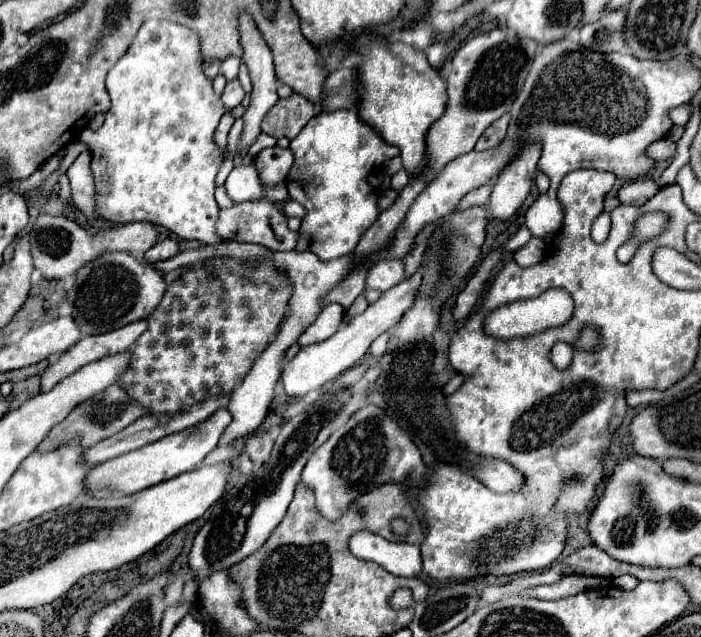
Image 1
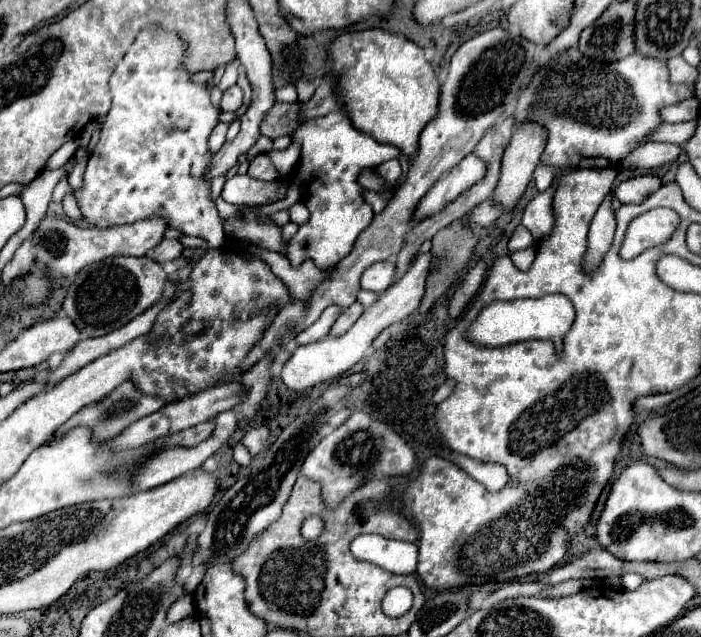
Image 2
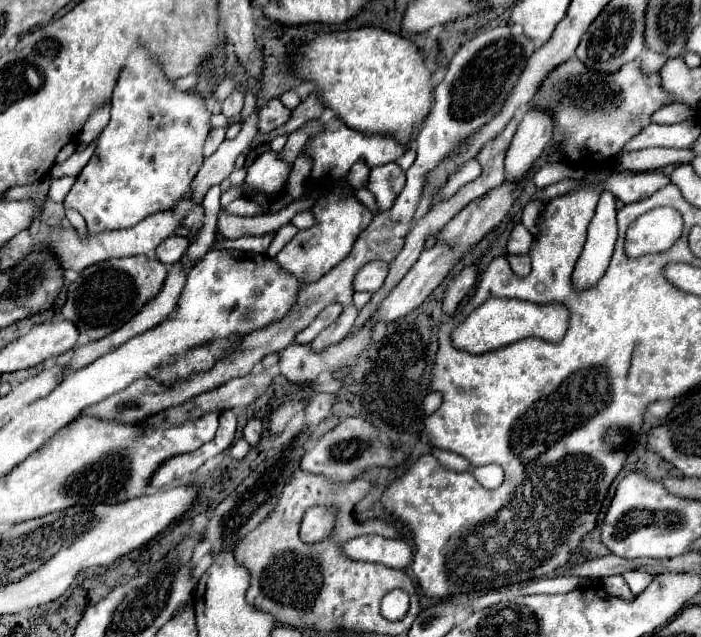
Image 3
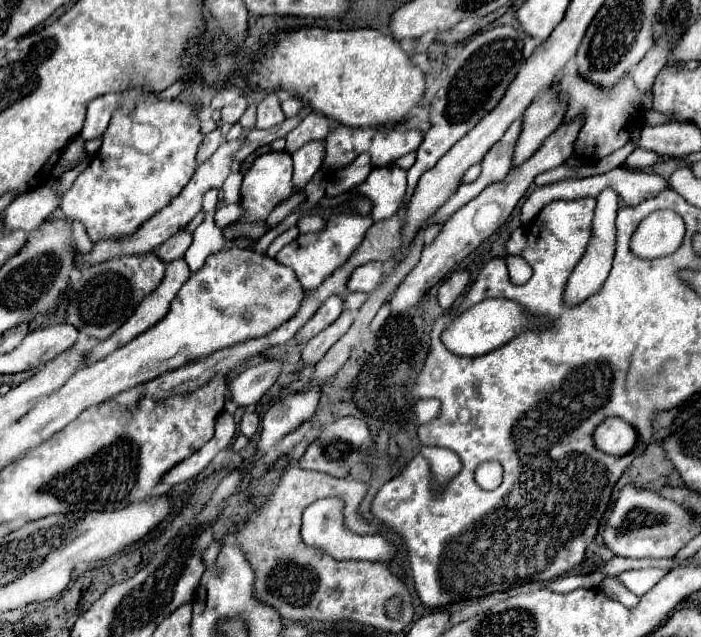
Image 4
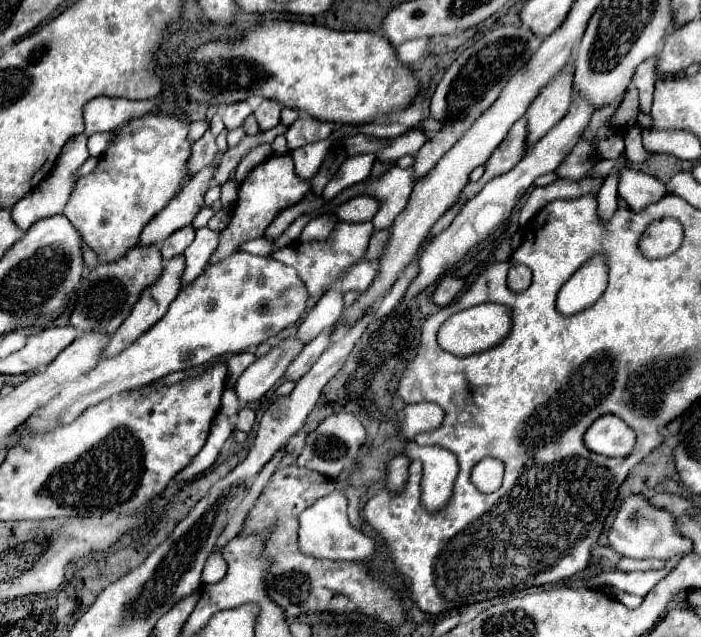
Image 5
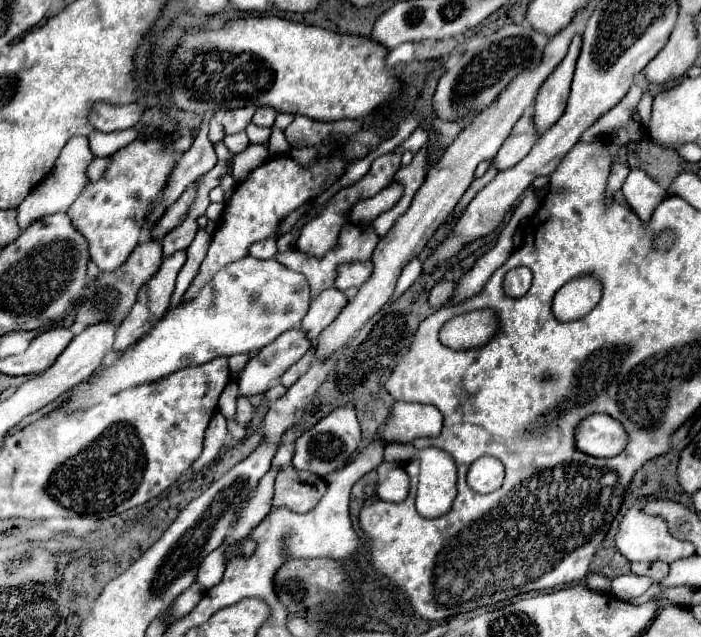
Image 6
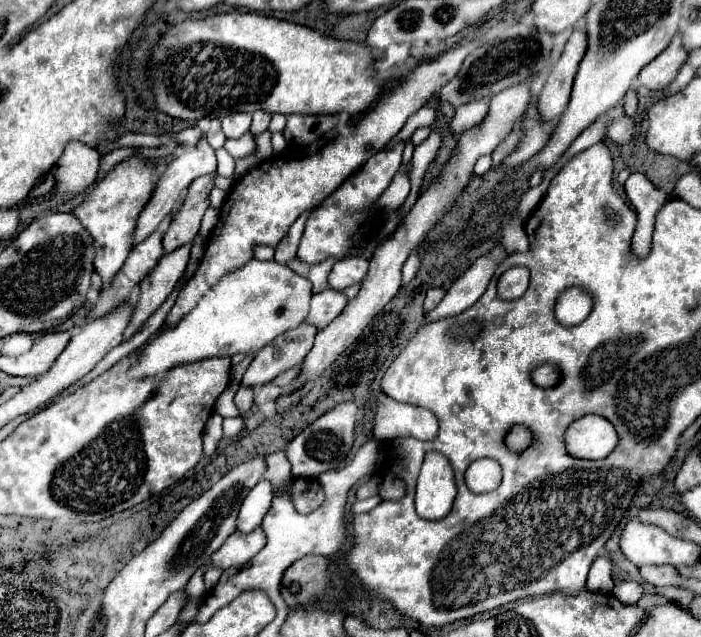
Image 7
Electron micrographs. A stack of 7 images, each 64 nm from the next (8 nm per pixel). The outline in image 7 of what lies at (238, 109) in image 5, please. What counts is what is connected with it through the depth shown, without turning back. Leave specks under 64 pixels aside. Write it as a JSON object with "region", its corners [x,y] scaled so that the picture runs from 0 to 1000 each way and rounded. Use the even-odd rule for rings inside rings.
{"region":[[[351,176],[328,179],[317,188],[317,204],[322,217],[342,217],[357,204],[357,192],[359,192],[359,179],[351,179]]]}

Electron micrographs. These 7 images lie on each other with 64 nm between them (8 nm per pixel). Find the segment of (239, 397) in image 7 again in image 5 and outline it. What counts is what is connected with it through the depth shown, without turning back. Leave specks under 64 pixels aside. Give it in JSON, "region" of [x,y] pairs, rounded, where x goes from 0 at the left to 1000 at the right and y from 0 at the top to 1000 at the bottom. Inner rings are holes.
{"region":[[[345,637],[345,644],[340,647],[337,672],[340,672],[340,675],[345,675],[345,678],[351,678],[351,681],[357,681],[357,675],[359,675],[359,666],[362,666],[362,656],[365,656],[362,644],[357,644],[357,641]]]}

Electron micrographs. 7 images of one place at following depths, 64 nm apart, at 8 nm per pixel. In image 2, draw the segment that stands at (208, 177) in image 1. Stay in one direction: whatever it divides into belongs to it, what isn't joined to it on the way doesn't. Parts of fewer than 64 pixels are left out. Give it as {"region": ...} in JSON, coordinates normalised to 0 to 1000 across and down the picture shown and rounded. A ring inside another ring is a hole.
{"region":[[[214,38],[194,57],[157,122],[160,170],[148,185],[140,226],[128,242],[120,270],[120,295],[106,301],[106,311],[117,339],[134,355],[154,358],[225,339],[234,342],[243,358],[265,370],[282,370],[294,377],[300,389],[314,389],[320,383],[320,361],[308,320],[300,311],[297,261],[302,239],[297,232],[297,214],[311,195],[317,173],[300,160],[294,132],[274,129],[274,116],[262,107],[262,88],[265,69],[254,50]]]}

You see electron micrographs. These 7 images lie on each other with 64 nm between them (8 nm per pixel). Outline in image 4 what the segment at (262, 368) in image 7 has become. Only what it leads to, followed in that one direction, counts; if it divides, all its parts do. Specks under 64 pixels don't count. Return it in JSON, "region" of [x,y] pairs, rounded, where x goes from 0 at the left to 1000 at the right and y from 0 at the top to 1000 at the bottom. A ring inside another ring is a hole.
{"region":[[[382,565],[377,571],[359,575],[345,587],[340,587],[325,603],[325,622],[340,637],[365,634],[382,615],[382,609],[394,600],[399,584],[402,584],[402,571],[397,565]]]}

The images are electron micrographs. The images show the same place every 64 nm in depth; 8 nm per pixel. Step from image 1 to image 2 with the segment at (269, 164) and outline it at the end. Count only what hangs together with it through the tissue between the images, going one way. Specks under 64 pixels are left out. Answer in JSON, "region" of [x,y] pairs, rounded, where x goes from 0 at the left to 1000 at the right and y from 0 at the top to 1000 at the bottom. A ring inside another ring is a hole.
{"region":[[[414,226],[408,235],[385,235],[385,239],[379,239],[379,245],[388,251],[391,264],[397,267],[397,276],[408,279],[419,267],[419,261],[425,257],[428,229],[425,226]]]}

